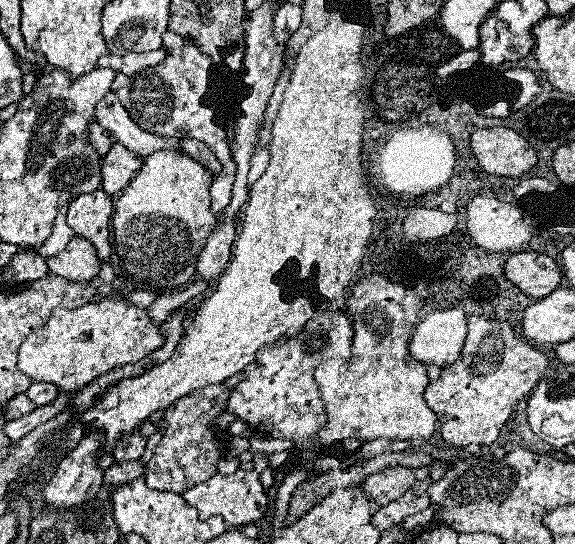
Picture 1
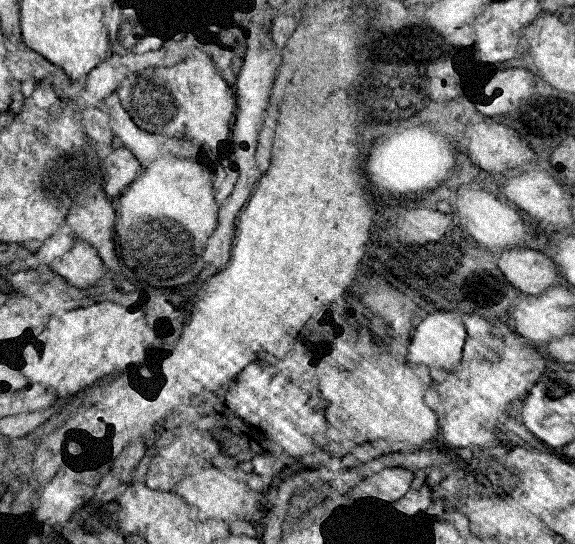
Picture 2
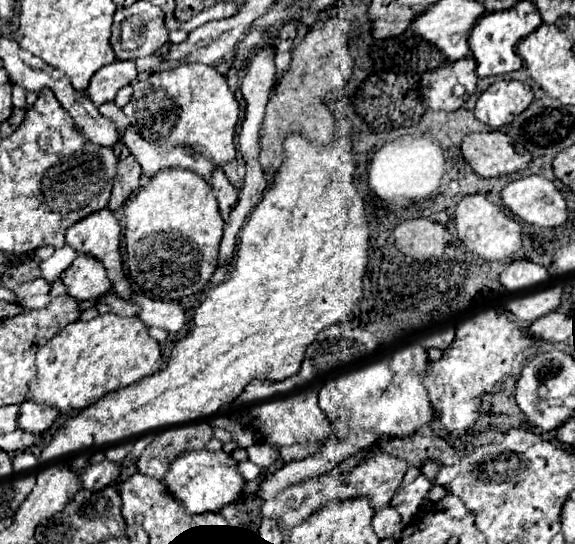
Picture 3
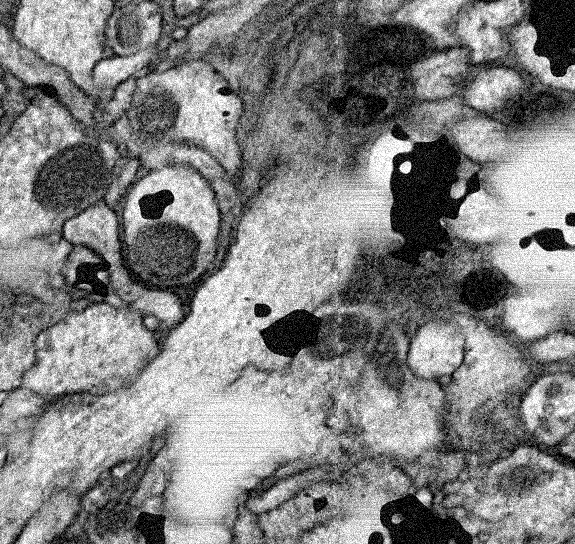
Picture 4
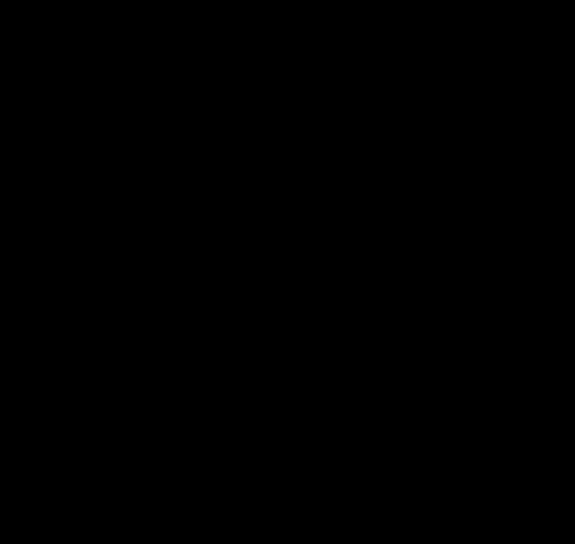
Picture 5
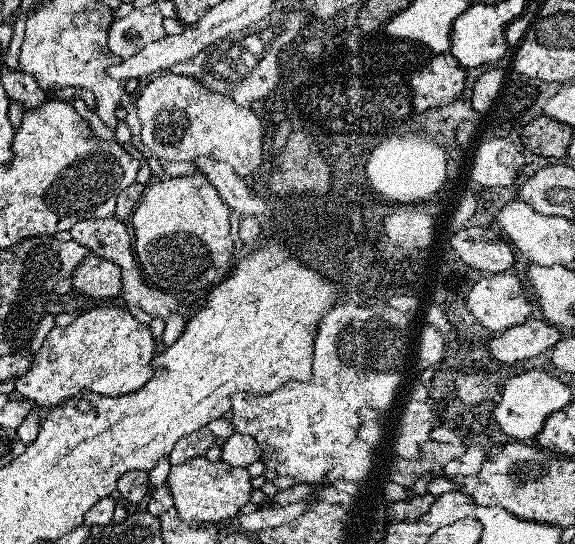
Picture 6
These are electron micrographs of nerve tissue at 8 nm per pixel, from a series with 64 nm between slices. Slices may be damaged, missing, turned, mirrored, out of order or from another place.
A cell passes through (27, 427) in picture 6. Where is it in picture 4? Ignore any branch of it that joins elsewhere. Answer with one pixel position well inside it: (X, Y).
(18, 443)

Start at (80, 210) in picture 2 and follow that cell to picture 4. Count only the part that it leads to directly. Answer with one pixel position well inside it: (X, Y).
(97, 228)

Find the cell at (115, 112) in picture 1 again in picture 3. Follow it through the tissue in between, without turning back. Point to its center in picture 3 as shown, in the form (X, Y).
(154, 159)

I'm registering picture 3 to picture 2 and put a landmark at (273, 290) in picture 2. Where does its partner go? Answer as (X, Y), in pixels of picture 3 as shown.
(278, 305)

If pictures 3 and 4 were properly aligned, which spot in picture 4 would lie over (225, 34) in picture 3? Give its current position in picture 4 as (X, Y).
(224, 31)

